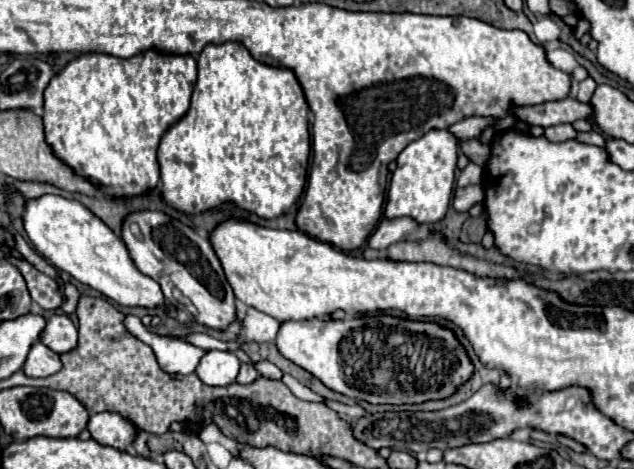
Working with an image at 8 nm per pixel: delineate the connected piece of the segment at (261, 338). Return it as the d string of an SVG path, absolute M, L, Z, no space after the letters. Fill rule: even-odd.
M248 308L244 316L244 324L240 328L240 340L254 340L254 342L272 342L276 340L280 330L280 322L256 308Z

